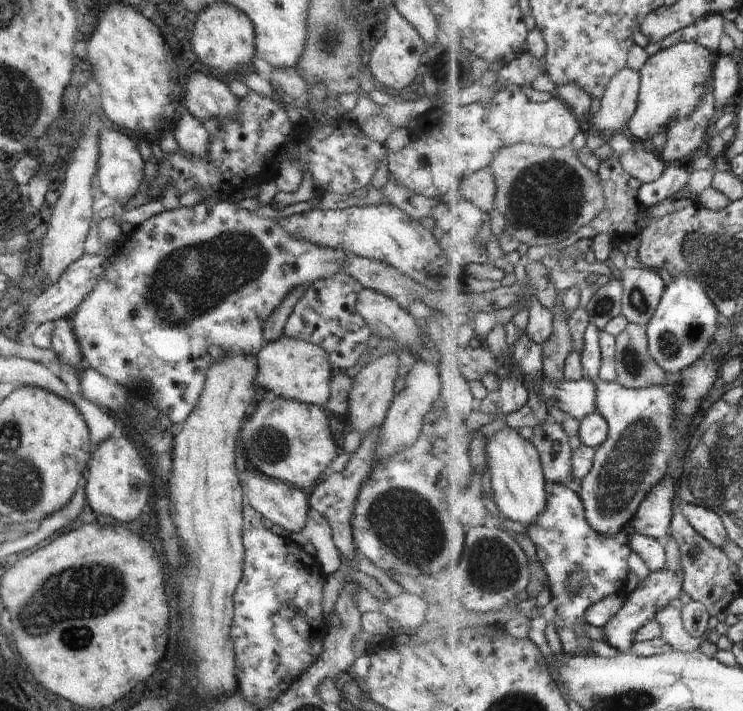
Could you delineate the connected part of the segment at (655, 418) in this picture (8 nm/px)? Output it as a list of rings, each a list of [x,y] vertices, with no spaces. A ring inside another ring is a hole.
[[[670,375],[668,386],[651,386],[635,389],[622,386],[618,381],[598,382],[598,411],[608,420],[610,433],[608,440],[598,448],[598,454],[594,468],[585,480],[582,481],[578,492],[582,502],[586,506],[586,518],[588,522],[604,536],[616,536],[622,530],[629,530],[642,503],[654,491],[654,488],[670,474],[668,470],[674,470],[677,465],[678,450],[682,444],[682,436],[678,434],[680,422],[678,422],[678,377]]]

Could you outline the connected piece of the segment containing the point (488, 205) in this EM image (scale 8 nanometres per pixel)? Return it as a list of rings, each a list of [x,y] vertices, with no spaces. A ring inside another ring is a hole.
[[[491,167],[480,170],[464,180],[458,196],[474,202],[483,211],[488,212],[497,206],[498,184]]]

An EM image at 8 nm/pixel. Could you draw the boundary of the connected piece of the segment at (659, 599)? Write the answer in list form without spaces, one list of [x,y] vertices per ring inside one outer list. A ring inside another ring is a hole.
[[[670,568],[652,572],[652,576],[648,580],[644,580],[638,588],[627,592],[626,604],[624,604],[622,612],[618,612],[618,616],[612,618],[606,628],[602,628],[606,632],[608,644],[620,652],[632,653],[642,627],[656,619],[658,611],[662,610],[662,608],[668,608],[672,600],[680,598],[685,590],[684,585],[685,577],[683,572],[676,574],[676,572],[670,572]]]

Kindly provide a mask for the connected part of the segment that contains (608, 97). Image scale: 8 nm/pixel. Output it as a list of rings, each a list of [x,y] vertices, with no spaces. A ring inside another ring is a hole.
[[[630,67],[613,78],[601,102],[600,111],[592,115],[589,121],[591,133],[607,138],[629,128],[640,104],[641,78],[641,71]]]

